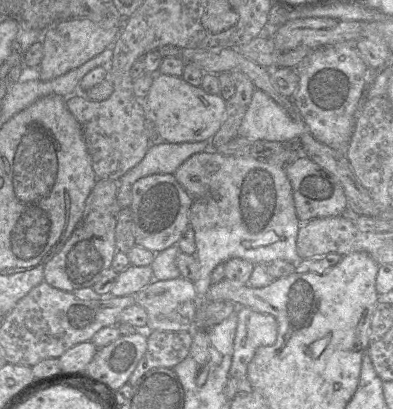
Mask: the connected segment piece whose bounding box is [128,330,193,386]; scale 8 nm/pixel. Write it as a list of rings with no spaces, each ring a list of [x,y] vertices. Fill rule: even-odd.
[[[147,331],[147,350],[131,374],[128,383],[133,386],[147,371],[158,368],[173,368],[189,353],[193,341],[193,331]]]

